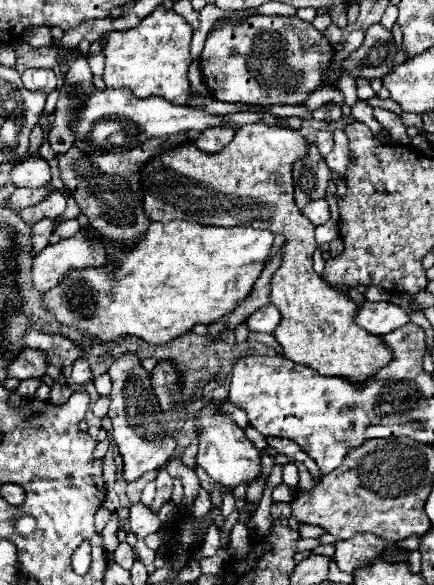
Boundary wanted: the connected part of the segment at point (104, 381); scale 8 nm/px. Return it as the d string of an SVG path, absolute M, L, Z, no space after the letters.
M107 373L95 378L93 380L93 383L94 383L94 386L100 397L109 396L109 394L111 392L111 388L112 388L112 383L111 383L110 377Z

